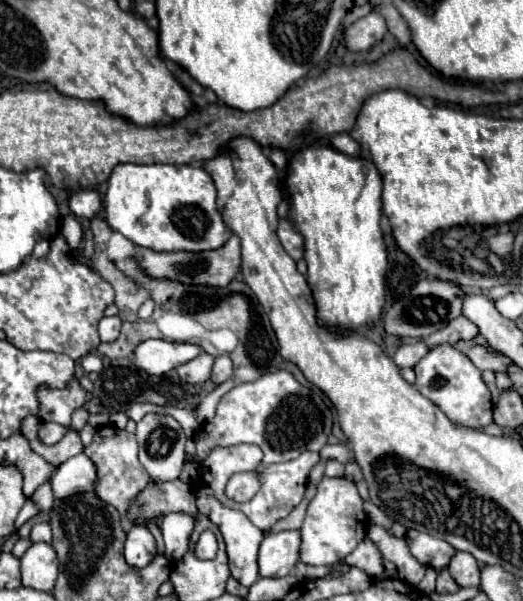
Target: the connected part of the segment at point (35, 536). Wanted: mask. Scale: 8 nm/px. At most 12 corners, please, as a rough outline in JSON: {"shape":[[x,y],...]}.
{"shape":[[47,522],[33,526],[31,542],[51,542]]}

